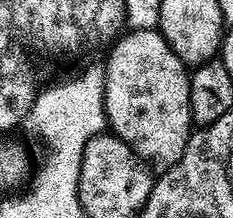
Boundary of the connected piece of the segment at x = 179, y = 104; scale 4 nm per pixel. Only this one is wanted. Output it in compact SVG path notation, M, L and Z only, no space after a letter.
M129 29L124 33L121 33L111 43L113 46L108 54L108 62L103 63L104 116L111 133L126 144L130 144L132 151L142 161L148 163L149 167L163 172L182 160L182 152L186 152L188 138L194 129L190 108L190 84L188 83L190 70L172 51L170 44L166 44L159 29Z

